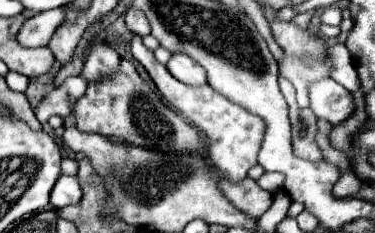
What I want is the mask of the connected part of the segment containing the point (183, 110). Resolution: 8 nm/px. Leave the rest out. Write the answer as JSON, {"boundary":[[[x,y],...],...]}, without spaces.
{"boundary":[[[138,35],[132,37],[132,55],[150,73],[150,77],[156,83],[162,97],[182,117],[186,117],[192,125],[196,125],[206,135],[212,161],[230,177],[230,181],[238,181],[238,179],[242,181],[246,177],[248,169],[256,165],[256,155],[260,151],[260,143],[262,143],[262,137],[264,137],[264,121],[260,117],[248,113],[240,105],[228,101],[220,93],[216,93],[210,85],[192,87],[192,85],[186,85],[186,83],[180,83],[178,79],[174,79],[170,75],[170,71],[166,69],[166,65],[162,65],[154,57],[154,53],[144,47],[144,43],[142,43],[142,39]]]}

